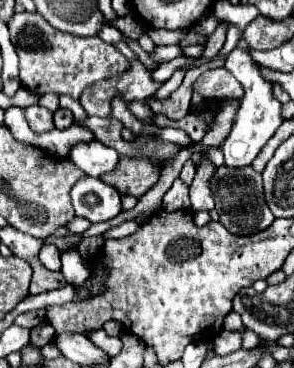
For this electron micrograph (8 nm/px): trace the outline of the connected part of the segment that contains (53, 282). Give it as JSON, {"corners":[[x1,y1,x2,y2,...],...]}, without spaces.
{"corners":[[31,259,28,262,33,269,29,294,36,295,66,286,66,280,60,271,57,273,47,270,39,259]]}

